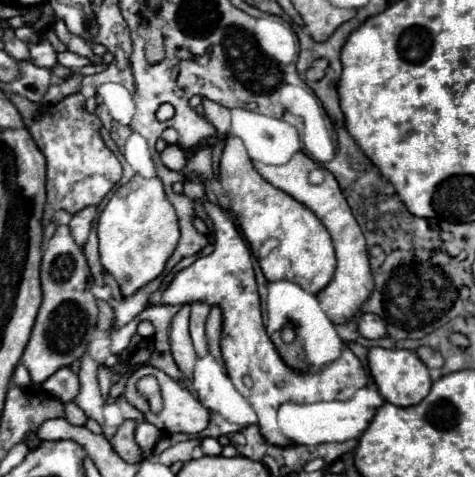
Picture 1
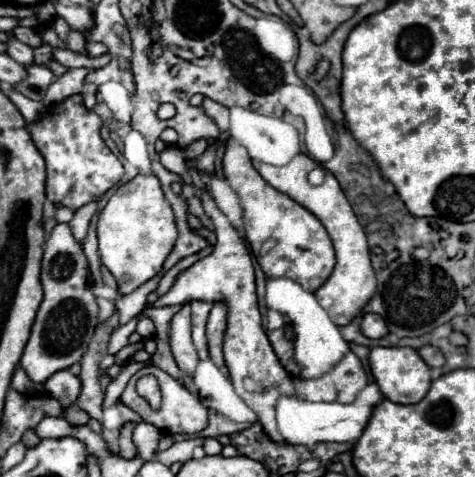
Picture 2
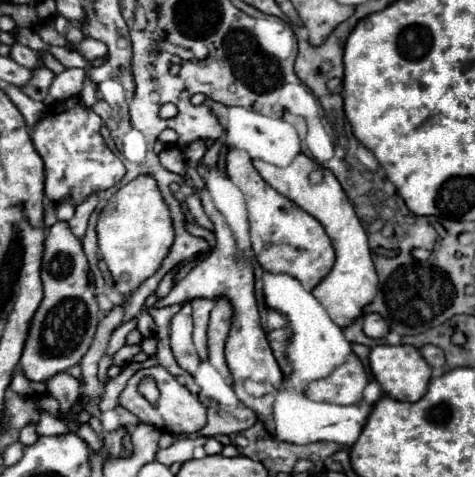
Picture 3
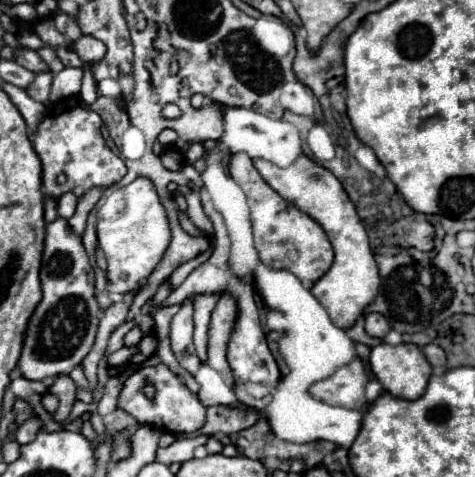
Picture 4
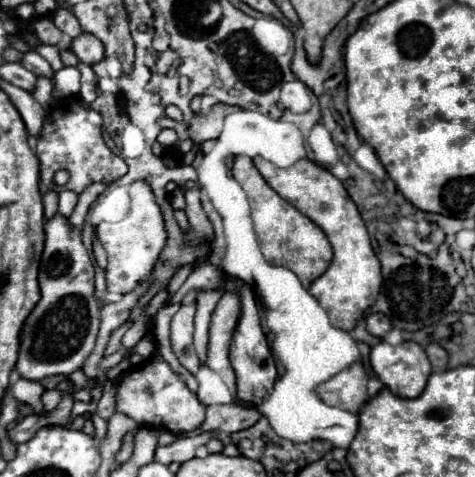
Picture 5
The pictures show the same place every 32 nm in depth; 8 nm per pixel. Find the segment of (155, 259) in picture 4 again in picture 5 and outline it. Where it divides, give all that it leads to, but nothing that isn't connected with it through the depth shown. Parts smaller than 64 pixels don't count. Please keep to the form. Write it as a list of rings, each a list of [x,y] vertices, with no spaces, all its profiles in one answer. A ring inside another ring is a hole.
[[[134,182],[130,196],[132,196],[132,210],[124,220],[120,220],[116,224],[102,222],[98,226],[98,238],[102,240],[104,250],[108,254],[106,288],[110,292],[118,292],[118,294],[132,292],[142,280],[146,280],[152,274],[152,268],[154,268],[156,260],[160,258],[160,252],[166,244],[162,212],[156,204],[148,184]]]

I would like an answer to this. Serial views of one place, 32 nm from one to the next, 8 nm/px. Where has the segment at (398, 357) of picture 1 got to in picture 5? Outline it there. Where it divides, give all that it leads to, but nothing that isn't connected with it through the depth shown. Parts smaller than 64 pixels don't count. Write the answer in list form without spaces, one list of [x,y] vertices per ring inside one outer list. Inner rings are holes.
[[[380,342],[372,348],[370,364],[382,384],[402,398],[420,396],[432,374],[430,360],[418,342],[400,342],[398,346]]]

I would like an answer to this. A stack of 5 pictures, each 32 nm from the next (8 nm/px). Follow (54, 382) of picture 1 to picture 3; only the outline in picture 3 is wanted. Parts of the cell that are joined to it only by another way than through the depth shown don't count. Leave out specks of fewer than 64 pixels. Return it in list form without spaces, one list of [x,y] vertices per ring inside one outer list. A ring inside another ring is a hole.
[[[60,372],[47,382],[47,391],[50,394],[60,395],[60,414],[58,418],[66,418],[66,414],[72,410],[72,404],[80,396],[80,384],[74,380],[68,372]]]

